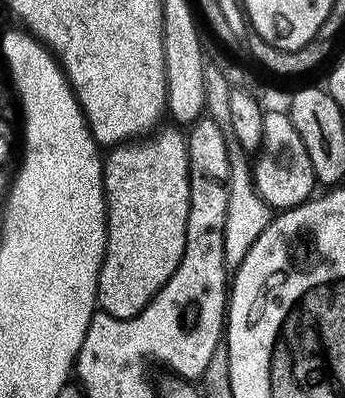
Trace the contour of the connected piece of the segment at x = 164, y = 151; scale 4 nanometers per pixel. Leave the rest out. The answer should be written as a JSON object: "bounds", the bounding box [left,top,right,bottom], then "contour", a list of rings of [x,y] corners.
{"bounds":[96,127,190,320],"contour":[[[159,127],[152,138],[111,147],[104,156],[106,253],[98,275],[96,304],[117,320],[140,314],[172,278],[184,254],[190,205],[188,136],[181,127],[171,127]]]}

